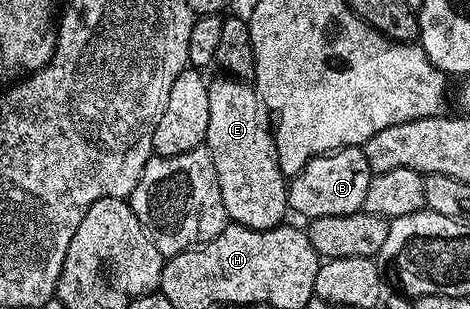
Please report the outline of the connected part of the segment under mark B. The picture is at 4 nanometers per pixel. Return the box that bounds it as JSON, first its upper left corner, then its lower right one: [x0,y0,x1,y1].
[287,146,372,220]

